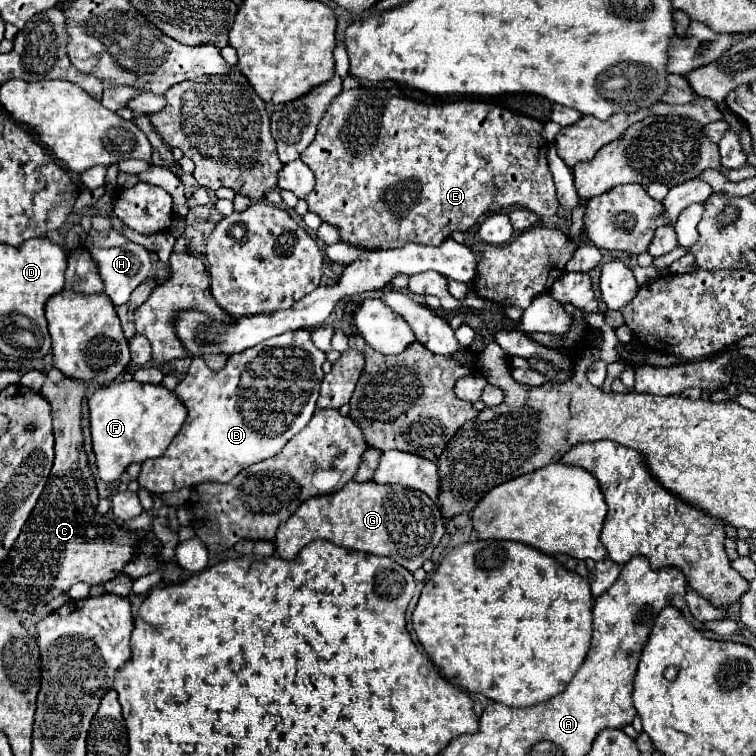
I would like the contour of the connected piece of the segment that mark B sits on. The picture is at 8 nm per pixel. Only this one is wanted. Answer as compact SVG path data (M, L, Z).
M294 330L260 342L242 354L230 356L226 366L218 372L212 372L200 356L194 356L186 378L174 390L178 400L186 406L186 422L162 458L146 460L142 464L138 484L152 494L168 494L204 480L230 482L240 470L278 454L282 446L308 424L316 410L316 400L324 378L324 360L324 352L310 342L310 330Z

